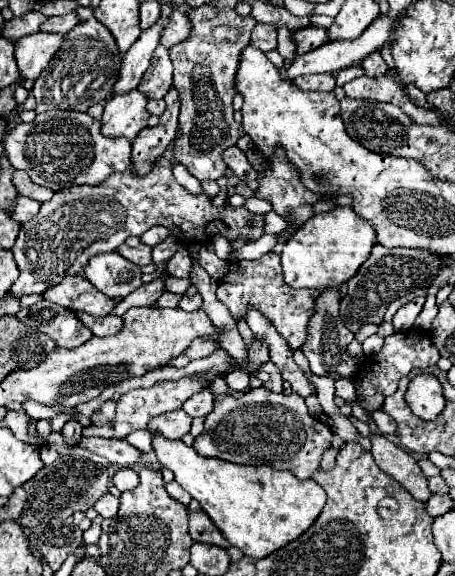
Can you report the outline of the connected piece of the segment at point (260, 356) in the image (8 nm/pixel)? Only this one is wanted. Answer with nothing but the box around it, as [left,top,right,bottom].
[247,338,269,372]

